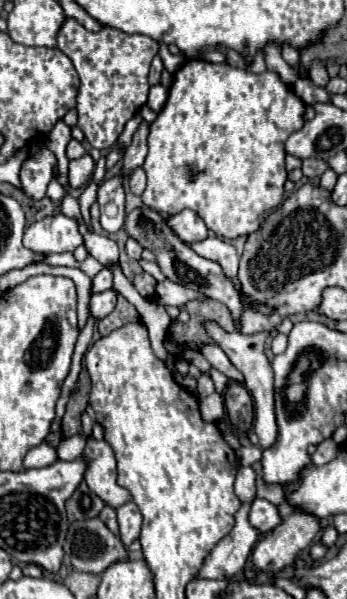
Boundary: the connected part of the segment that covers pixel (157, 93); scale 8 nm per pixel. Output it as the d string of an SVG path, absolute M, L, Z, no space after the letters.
M156 84L150 88L150 94L148 94L148 106L154 110L154 112L160 112L164 108L168 100L168 88L164 88L162 84Z

